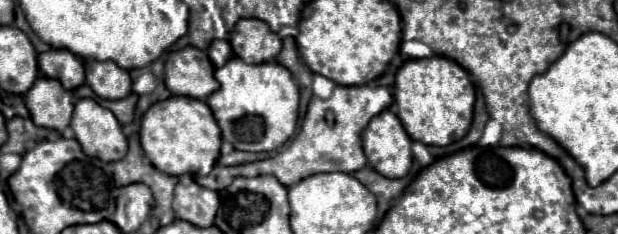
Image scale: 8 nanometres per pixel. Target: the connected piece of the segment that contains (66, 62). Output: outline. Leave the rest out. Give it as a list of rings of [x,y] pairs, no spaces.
[[[50,49],[38,55],[38,67],[46,77],[62,81],[64,89],[76,89],[84,83],[84,65],[82,61],[66,49]]]

